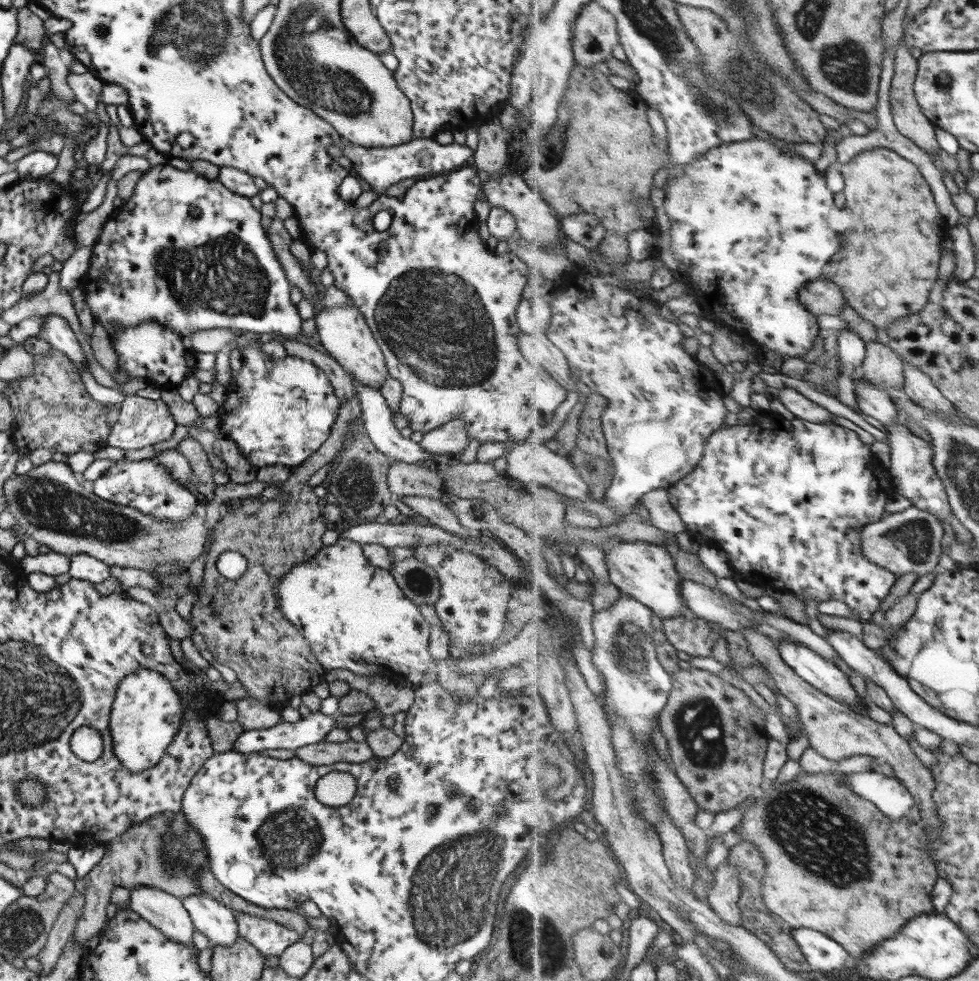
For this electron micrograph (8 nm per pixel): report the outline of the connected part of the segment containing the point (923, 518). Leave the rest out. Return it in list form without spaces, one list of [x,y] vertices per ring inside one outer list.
[[[912,505],[903,511],[885,515],[879,522],[867,525],[862,530],[862,551],[871,562],[887,567],[887,570],[895,575],[927,576],[940,568],[938,564],[943,554],[943,536],[945,530],[941,521],[934,514]]]

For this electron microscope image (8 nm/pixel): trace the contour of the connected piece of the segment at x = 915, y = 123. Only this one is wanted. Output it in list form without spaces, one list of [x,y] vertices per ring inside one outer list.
[[[899,42],[896,50],[896,73],[892,82],[891,92],[891,108],[892,118],[896,128],[900,134],[909,138],[916,146],[923,149],[925,152],[938,155],[940,148],[939,141],[937,140],[936,125],[935,123],[923,112],[922,106],[916,99],[914,93],[914,84],[916,83],[916,76],[919,70],[918,58],[913,58],[913,54],[909,51],[910,48],[903,42]]]

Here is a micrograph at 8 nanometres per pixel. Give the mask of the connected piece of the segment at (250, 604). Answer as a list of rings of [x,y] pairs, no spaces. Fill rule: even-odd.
[[[283,335],[261,337],[265,341],[281,342],[288,356],[311,362],[325,373],[340,402],[338,416],[326,441],[294,468],[285,482],[276,485],[278,493],[271,500],[245,497],[227,506],[222,501],[220,518],[210,533],[202,581],[191,606],[189,620],[194,630],[203,637],[204,645],[213,660],[231,668],[237,680],[245,684],[246,696],[256,698],[262,705],[279,711],[293,694],[309,691],[324,680],[325,670],[316,661],[309,643],[282,615],[272,586],[293,565],[309,561],[323,546],[319,539],[328,525],[319,512],[312,487],[306,482],[318,468],[333,462],[346,442],[349,426],[360,416],[361,407],[348,374],[322,349],[310,348]],[[226,550],[238,552],[245,558],[246,568],[241,578],[229,580],[217,573],[217,556]]]

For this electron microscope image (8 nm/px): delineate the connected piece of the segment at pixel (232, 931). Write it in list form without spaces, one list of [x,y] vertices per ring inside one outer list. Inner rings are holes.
[[[208,895],[187,896],[181,898],[183,909],[190,916],[190,921],[208,940],[219,946],[234,945],[238,928],[235,915],[229,910],[219,906],[215,900]]]

